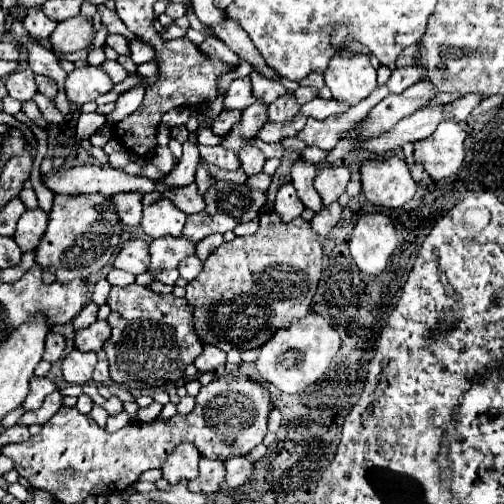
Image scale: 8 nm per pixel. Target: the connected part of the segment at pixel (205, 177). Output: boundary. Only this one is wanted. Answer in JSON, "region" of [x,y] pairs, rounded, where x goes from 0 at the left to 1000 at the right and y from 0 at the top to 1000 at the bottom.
{"region":[[[393,329],[389,337],[389,369],[393,369],[393,381],[409,381],[417,373],[417,365],[429,365],[429,357],[413,345],[413,337],[405,329]]]}

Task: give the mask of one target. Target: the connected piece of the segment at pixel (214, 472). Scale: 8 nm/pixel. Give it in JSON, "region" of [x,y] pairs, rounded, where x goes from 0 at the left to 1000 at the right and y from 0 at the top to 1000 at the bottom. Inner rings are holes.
{"region":[[[405,905],[397,909],[397,940],[389,952],[373,956],[377,976],[401,976],[401,980],[421,980],[433,976],[440,952],[444,952],[444,917],[437,913],[409,913]]]}

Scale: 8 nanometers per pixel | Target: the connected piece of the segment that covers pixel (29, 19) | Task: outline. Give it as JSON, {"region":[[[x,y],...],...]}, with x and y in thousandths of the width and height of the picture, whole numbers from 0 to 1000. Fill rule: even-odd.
{"region":[[[63,20],[52,28],[44,48],[48,48],[52,63],[67,75],[95,75],[107,63],[107,56],[115,52],[115,44],[99,40],[87,24],[63,24]]]}

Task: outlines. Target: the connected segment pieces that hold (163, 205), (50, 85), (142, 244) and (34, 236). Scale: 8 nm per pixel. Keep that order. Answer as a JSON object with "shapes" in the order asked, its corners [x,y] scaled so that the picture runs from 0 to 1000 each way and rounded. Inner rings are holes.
{"shapes":[[[[313,397],[310,405],[286,413],[282,429],[282,456],[298,472],[321,472],[321,468],[361,468],[361,452],[369,440],[369,425],[333,397]]],[[[71,151],[71,167],[75,167],[75,183],[83,183],[95,194],[107,194],[115,187],[115,171],[103,155],[91,151]]],[[[262,472],[230,508],[226,532],[250,536],[258,544],[282,544],[298,532],[298,504],[294,504],[294,480],[278,472]]],[[[79,413],[56,417],[36,437],[28,480],[44,492],[44,500],[67,496],[67,492],[75,492],[79,472],[91,460],[91,448],[95,448],[95,425],[91,421],[83,421]]]]}

